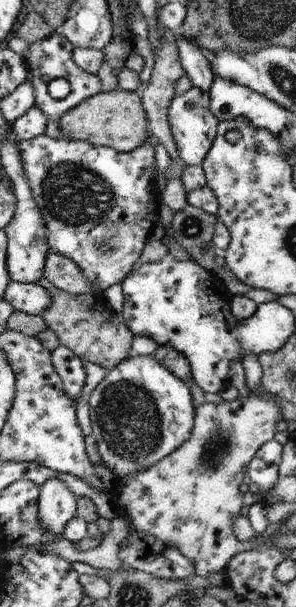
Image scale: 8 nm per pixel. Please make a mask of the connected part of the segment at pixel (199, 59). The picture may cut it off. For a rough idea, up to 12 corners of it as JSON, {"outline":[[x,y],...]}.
{"outline":[[178,34],[182,69],[209,93],[215,78],[205,50]]}

